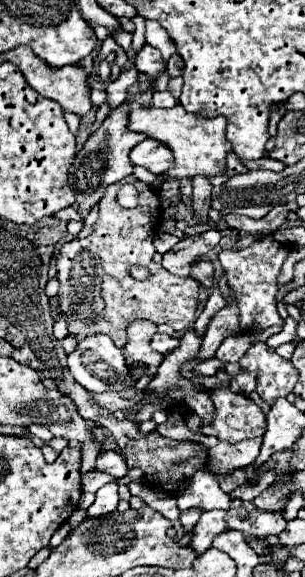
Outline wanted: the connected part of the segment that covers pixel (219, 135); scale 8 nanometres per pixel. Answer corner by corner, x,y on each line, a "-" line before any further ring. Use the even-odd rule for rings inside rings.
131,103
129,107
129,123
127,127
137,133
145,133
147,137
167,145
173,151
175,165
161,173
159,179
149,185
153,191
159,191
161,185
169,179
181,179
181,177
195,177
195,175
223,175
225,173
225,157
231,151
229,141
225,139
225,117
215,117
215,119
201,119
193,113
187,113
183,105
175,105
171,109
157,109
153,105
139,105

